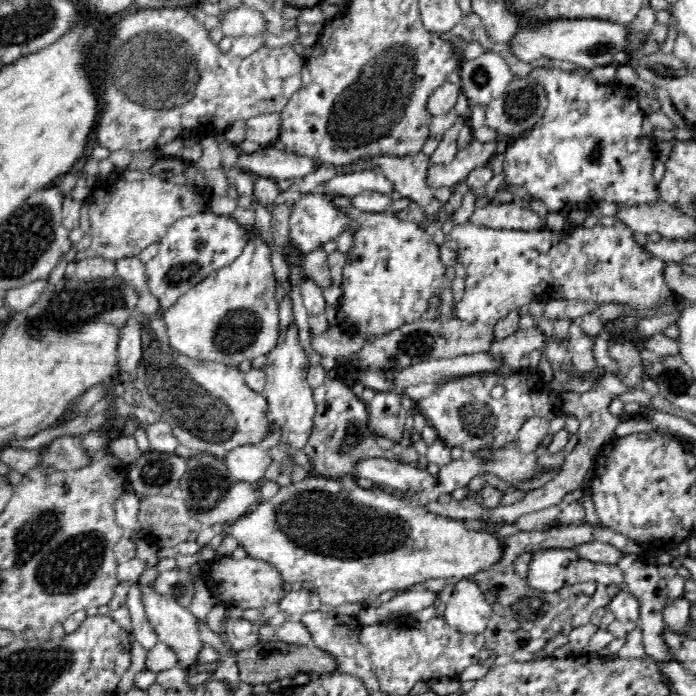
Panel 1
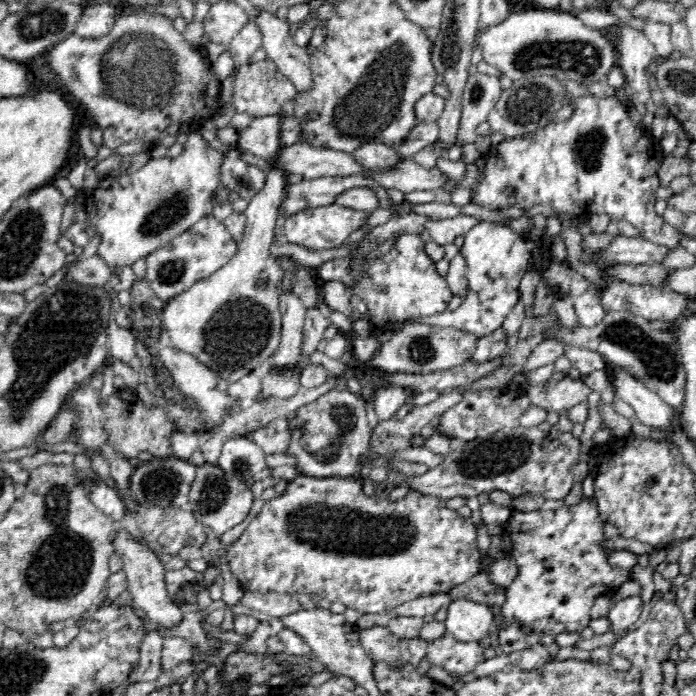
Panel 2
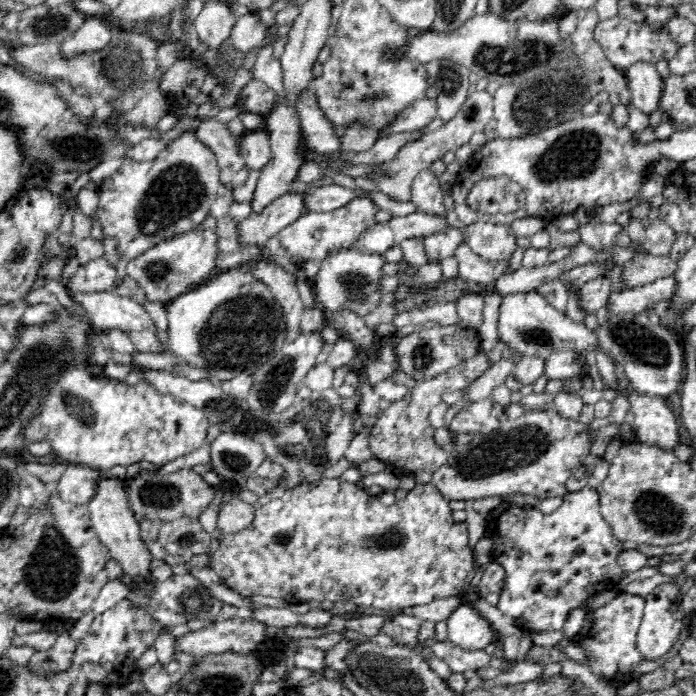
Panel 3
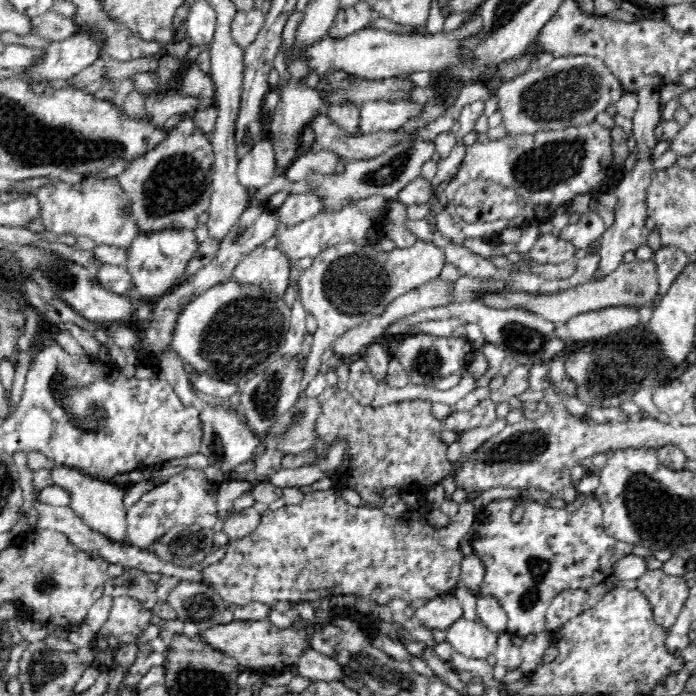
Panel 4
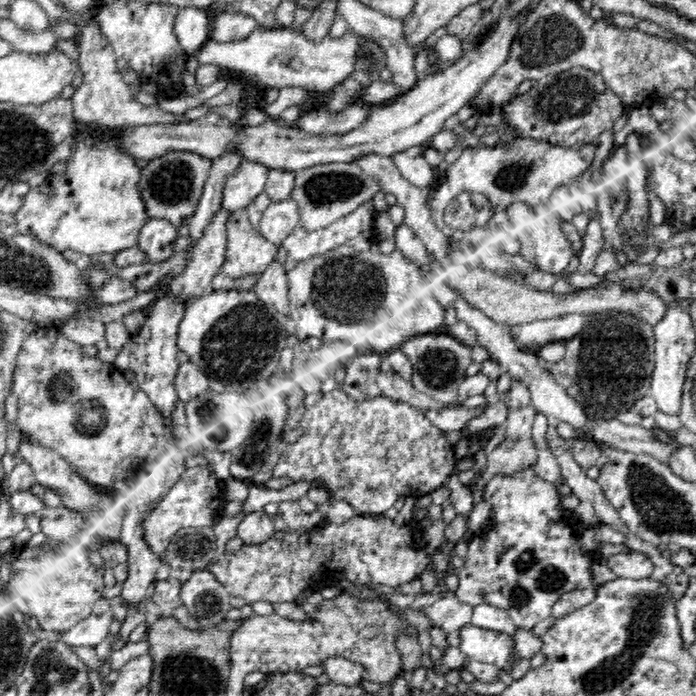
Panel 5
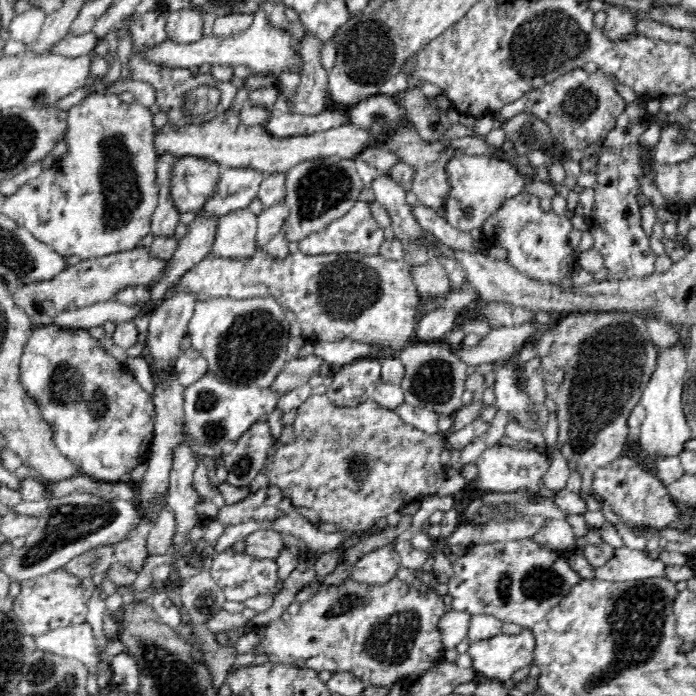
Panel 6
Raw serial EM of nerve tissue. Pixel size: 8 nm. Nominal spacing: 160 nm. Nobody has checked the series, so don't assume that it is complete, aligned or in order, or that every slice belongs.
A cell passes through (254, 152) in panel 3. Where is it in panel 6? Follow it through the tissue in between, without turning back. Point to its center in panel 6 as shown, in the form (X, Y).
(237, 188)

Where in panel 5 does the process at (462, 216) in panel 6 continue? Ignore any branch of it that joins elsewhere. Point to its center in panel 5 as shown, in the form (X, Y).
(527, 173)

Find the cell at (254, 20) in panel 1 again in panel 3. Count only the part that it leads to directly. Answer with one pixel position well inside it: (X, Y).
(215, 23)

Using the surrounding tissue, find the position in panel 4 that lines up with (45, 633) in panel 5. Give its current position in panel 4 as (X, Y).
(40, 637)

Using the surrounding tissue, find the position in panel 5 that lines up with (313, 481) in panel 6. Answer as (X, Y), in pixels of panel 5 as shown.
(318, 477)

